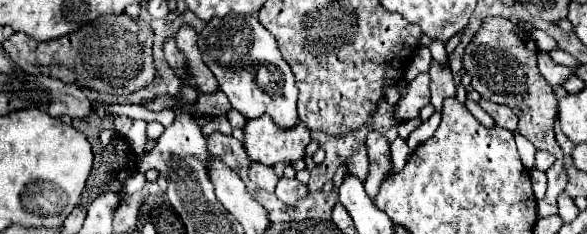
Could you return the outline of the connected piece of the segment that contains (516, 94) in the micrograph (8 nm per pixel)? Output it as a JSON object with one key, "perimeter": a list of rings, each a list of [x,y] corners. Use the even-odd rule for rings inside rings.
{"perimeter":[[[488,16],[482,20],[480,30],[472,38],[472,42],[466,46],[462,64],[464,64],[464,70],[472,78],[472,88],[484,100],[510,106],[520,118],[518,132],[526,140],[530,140],[536,146],[536,150],[552,152],[556,156],[554,166],[546,170],[546,176],[548,176],[546,196],[538,200],[538,216],[550,216],[550,214],[556,214],[558,210],[556,198],[558,194],[566,190],[570,178],[564,168],[562,148],[558,146],[554,138],[554,130],[552,130],[554,118],[558,114],[558,100],[554,96],[554,90],[542,78],[538,64],[536,64],[536,56],[538,56],[536,40],[530,38],[530,34],[524,28],[512,24],[508,18],[502,18],[502,16]]]}

